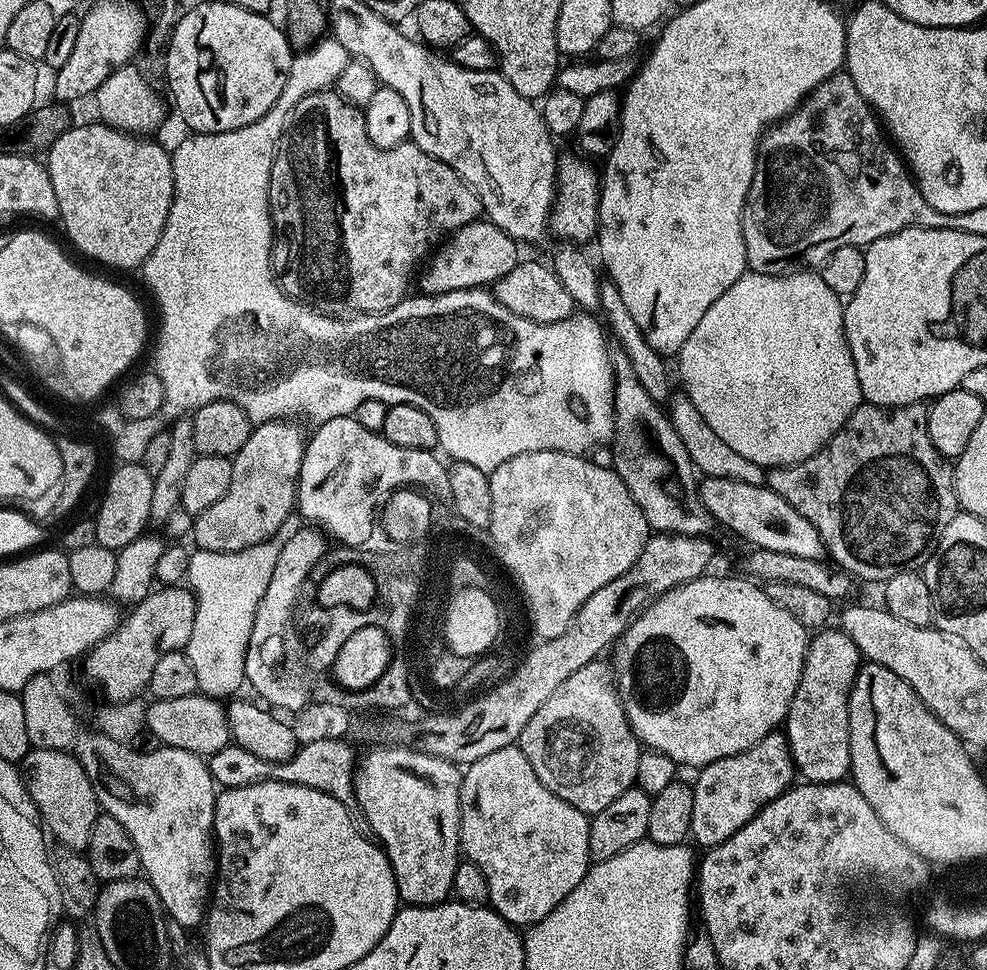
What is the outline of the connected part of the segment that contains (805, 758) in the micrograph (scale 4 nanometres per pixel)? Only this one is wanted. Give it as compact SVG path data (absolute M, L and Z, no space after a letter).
M843 630L821 631L811 637L802 666L802 678L790 702L786 735L796 771L813 784L835 784L849 775L850 726L848 703L862 663L858 646Z

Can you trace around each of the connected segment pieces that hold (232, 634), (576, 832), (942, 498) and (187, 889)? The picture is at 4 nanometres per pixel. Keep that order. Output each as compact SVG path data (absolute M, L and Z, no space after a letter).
M276 542L250 546L246 550L237 552L192 552L188 567L187 583L196 593L196 621L194 630L188 639L188 645L182 651L190 658L190 666L194 666L194 674L198 678L198 689L203 695L213 698L219 697L223 688L229 688L236 694L240 687L245 687L244 671L246 670L246 656L248 643L254 630L254 618L266 588L272 584L276 567L280 561L281 545Z
M516 744L486 758L478 758L463 769L460 782L460 846L463 855L473 860L486 874L488 904L513 926L537 924L582 882L590 867L590 820L582 810L570 806L554 794L534 774L530 758Z
M924 402L907 404L901 408L879 408L876 404L861 403L860 407L854 410L854 414L850 414L848 421L836 431L832 441L818 454L814 454L797 464L767 469L767 487L782 494L782 498L786 498L786 502L790 502L790 506L794 506L794 510L798 510L798 514L802 514L802 518L806 518L814 525L814 530L818 530L824 543L825 553L830 557L831 563L835 567L843 568L845 572L852 573L853 577L860 579L861 576L864 580L883 582L894 578L894 574L923 569L923 564L925 563L925 567L936 553L940 536L946 530L946 526L950 526L950 522L958 515L956 474L949 457L943 456L934 446L934 442L930 442L928 409L929 405Z
M49 673L36 675L30 678L30 682L26 682L26 686L20 693L20 701L22 702L22 714L26 714L26 734L28 742L32 748L57 748L60 752L70 752L79 760L80 765L86 770L86 774L90 778L90 782L94 786L94 794L99 802L101 809L107 815L118 818L118 822L122 822L122 826L126 826L126 834L130 834L130 838L134 838L134 846L138 846L138 858L140 859L140 867L143 875L149 884L154 886L154 890L158 894L158 898L162 902L164 911L173 925L181 924L184 928L196 928L205 923L208 915L208 906L210 897L214 887L212 875L218 872L218 852L214 847L214 810L216 809L216 797L218 795L217 785L212 778L212 771L208 768L207 759L203 756L195 756L190 754L190 750L178 750L177 748L158 747L153 752L140 752L132 747L131 743L115 741L114 738L108 737L104 732L93 730L88 732L88 728L82 721L76 717L76 712L70 705L64 701L64 696L56 686L54 679Z

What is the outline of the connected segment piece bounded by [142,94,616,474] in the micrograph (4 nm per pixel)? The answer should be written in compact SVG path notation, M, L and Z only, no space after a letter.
M285 94L278 98L278 102L267 114L258 118L258 122L250 126L225 132L188 134L176 149L174 147L171 149L174 194L170 214L158 246L154 246L154 250L142 265L144 280L148 283L149 290L156 295L156 304L160 307L160 320L164 323L160 328L160 337L156 340L156 365L154 365L155 371L164 383L163 411L169 412L172 418L176 418L181 414L195 413L196 409L215 400L229 400L245 408L249 418L254 422L305 416L306 419L313 420L313 425L319 426L330 418L353 415L358 410L358 406L362 406L362 402L373 400L389 406L409 404L418 406L418 410L426 410L426 414L434 418L434 426L438 430L438 448L445 457L453 456L451 458L453 461L478 466L478 470L489 474L498 466L502 466L502 462L510 462L510 458L518 458L518 454L530 454L538 450L588 454L591 453L588 452L591 448L596 448L599 444L607 445L616 431L616 411L614 410L616 379L612 376L612 363L608 357L610 344L606 339L601 321L599 319L596 321L595 315L573 314L562 322L539 324L530 322L530 318L518 318L518 314L514 314L502 302L496 300L495 295L488 288L467 288L437 296L412 294L385 312L365 312L362 316L345 318L327 316L326 313L313 308L311 304L285 291L281 281L279 284L275 274L272 273L274 225L268 191L272 177L272 164L278 159L278 149L289 131L290 121L296 111L296 101L295 95Z

